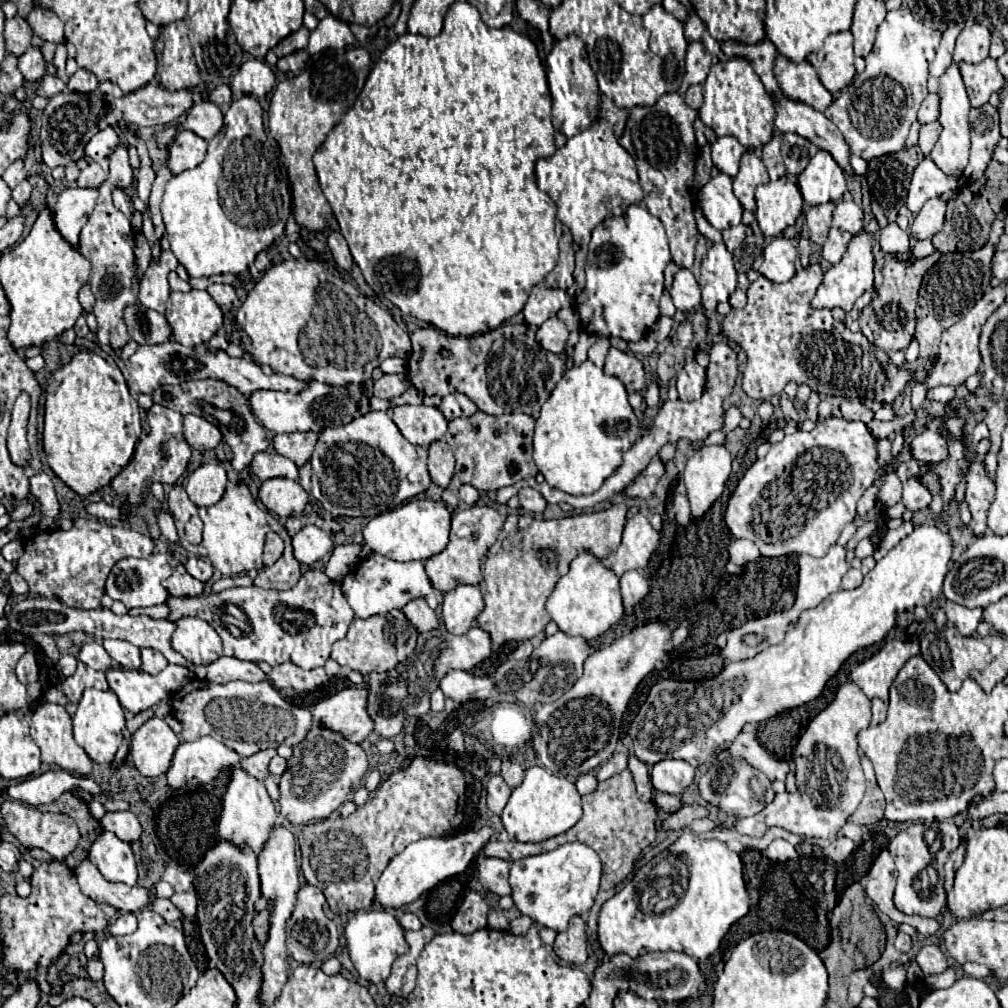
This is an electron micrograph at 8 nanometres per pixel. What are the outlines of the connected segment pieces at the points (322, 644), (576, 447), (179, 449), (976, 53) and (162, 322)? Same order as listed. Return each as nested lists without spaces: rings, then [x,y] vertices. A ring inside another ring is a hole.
[[[307,570],[301,580],[287,592],[277,592],[277,590],[263,590],[259,586],[249,586],[249,588],[227,588],[217,594],[201,594],[195,598],[167,598],[169,606],[169,622],[177,622],[183,616],[197,616],[205,622],[211,624],[211,628],[219,634],[223,642],[223,654],[233,656],[239,660],[249,660],[249,662],[269,662],[271,666],[277,666],[281,662],[293,662],[305,670],[325,666],[331,654],[331,646],[341,640],[347,634],[349,624],[353,622],[353,610],[349,608],[349,602],[345,600],[341,586],[325,576],[325,572],[319,570]]]
[[[591,360],[573,366],[559,380],[541,408],[533,436],[533,460],[547,484],[573,494],[593,494],[621,466],[623,454],[635,444],[641,424],[627,400],[627,390]]]
[[[153,404],[151,410],[147,412],[147,420],[149,420],[151,432],[147,434],[145,440],[139,442],[135,456],[133,456],[133,462],[127,468],[123,468],[111,482],[111,486],[117,494],[127,496],[129,502],[123,506],[125,510],[143,500],[151,482],[159,480],[161,484],[175,484],[177,478],[185,472],[187,460],[191,456],[191,448],[183,438],[183,416],[179,412],[169,410],[165,406],[159,406],[159,404]]]
[[[973,24],[963,28],[963,32],[957,36],[957,46],[953,52],[955,62],[969,62],[977,64],[989,56],[989,28],[981,24]]]
[[[131,304],[125,308],[125,324],[131,338],[137,344],[161,344],[171,338],[171,326],[163,314],[145,308],[143,304]]]

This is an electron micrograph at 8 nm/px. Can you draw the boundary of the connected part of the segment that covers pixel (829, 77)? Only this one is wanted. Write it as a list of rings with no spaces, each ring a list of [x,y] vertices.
[[[837,32],[831,34],[823,48],[817,52],[819,58],[819,80],[831,92],[845,88],[855,76],[853,34]]]

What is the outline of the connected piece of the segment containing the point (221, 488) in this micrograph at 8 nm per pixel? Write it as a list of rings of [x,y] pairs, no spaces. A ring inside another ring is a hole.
[[[221,464],[199,466],[185,482],[185,490],[195,506],[213,506],[227,488],[227,472]]]

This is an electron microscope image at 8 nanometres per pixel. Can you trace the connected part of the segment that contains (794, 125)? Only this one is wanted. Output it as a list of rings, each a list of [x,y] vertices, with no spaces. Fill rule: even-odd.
[[[783,92],[775,94],[775,128],[779,132],[795,132],[811,140],[817,148],[827,150],[845,174],[853,172],[849,166],[849,146],[839,128],[809,104],[789,100]]]

